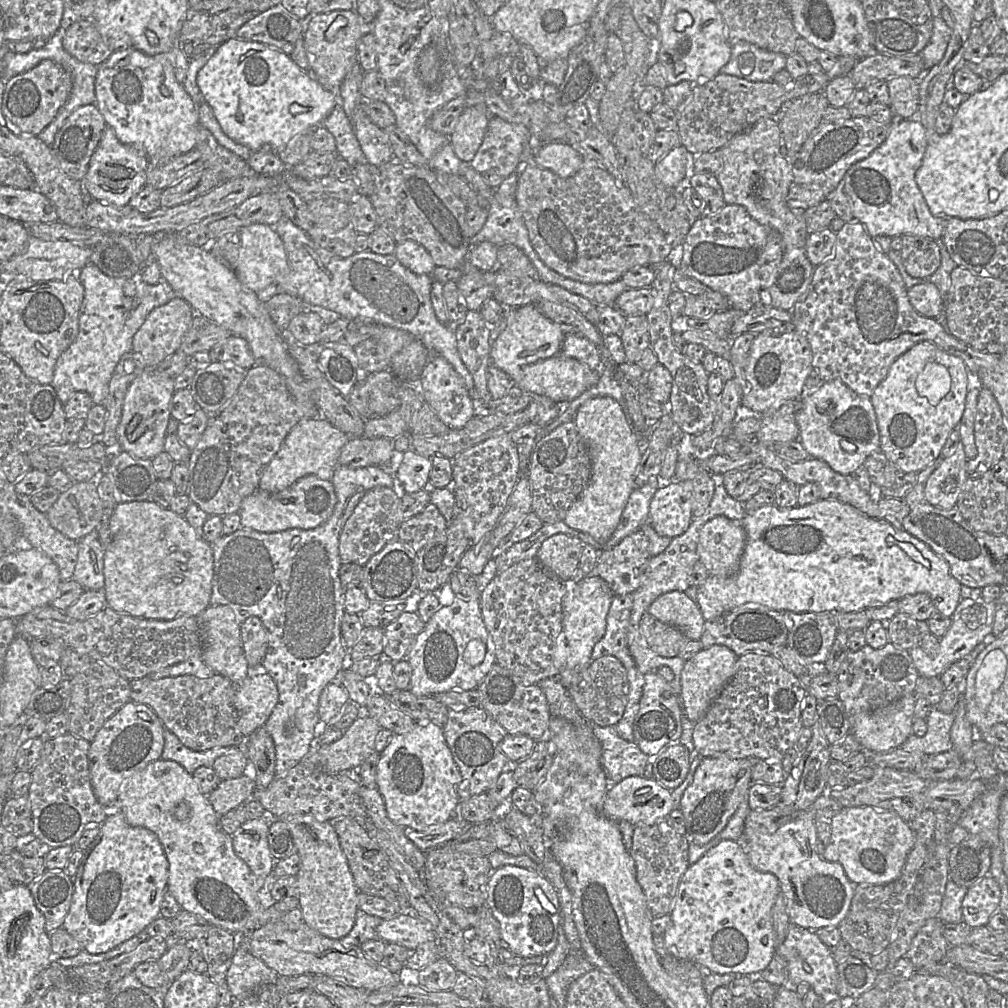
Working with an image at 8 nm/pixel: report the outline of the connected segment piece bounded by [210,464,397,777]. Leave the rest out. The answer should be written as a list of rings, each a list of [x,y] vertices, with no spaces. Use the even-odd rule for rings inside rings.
[[[338,464],[331,482],[337,502],[331,516],[313,529],[291,528],[280,532],[264,533],[240,527],[230,534],[222,535],[212,545],[214,575],[212,580],[211,606],[227,605],[241,624],[249,617],[260,618],[268,633],[268,649],[262,665],[274,679],[279,700],[265,723],[276,750],[275,777],[283,777],[292,767],[304,760],[312,751],[312,742],[321,728],[319,701],[325,687],[334,681],[337,673],[344,667],[349,649],[344,645],[341,634],[341,621],[344,616],[344,591],[339,577],[341,560],[339,538],[343,526],[354,508],[370,489],[377,486],[397,488],[394,475],[385,467],[369,465],[351,468]],[[294,722],[295,730],[288,733],[286,724]]]

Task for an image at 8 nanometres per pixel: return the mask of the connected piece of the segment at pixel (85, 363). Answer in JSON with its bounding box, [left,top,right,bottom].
[51,264,152,407]

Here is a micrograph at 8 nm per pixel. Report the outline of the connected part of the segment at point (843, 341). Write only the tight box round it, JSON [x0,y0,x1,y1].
[792,220,1001,397]

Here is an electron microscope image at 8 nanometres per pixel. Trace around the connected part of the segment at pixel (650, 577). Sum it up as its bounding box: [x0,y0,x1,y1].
[591,473,745,741]

